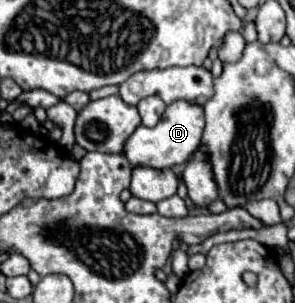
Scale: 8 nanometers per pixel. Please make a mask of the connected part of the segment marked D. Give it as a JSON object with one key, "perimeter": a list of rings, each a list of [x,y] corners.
{"perimeter":[[[174,101],[166,107],[162,119],[156,127],[136,127],[136,131],[130,135],[130,139],[124,145],[124,157],[130,161],[130,165],[146,165],[154,169],[168,169],[178,163],[186,163],[194,151],[200,147],[200,137],[204,129],[204,109],[202,105],[196,105],[192,101]]]}

